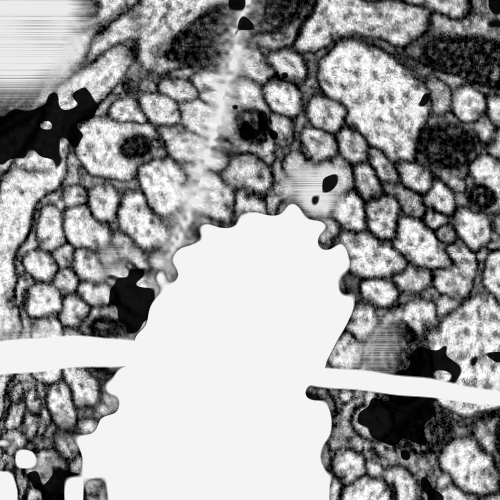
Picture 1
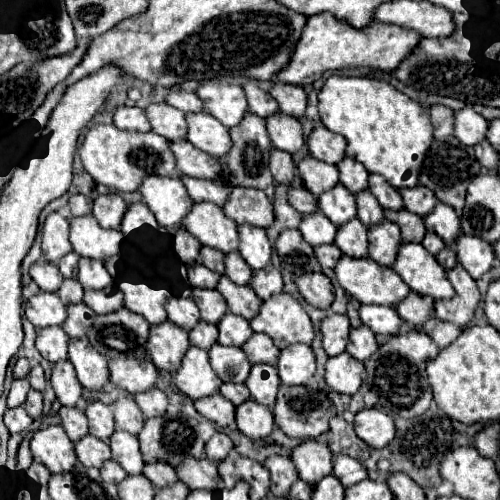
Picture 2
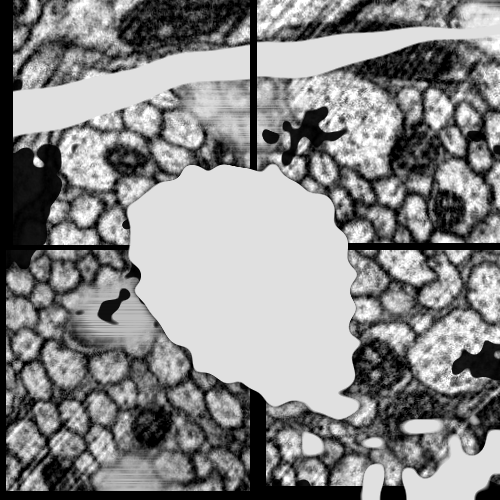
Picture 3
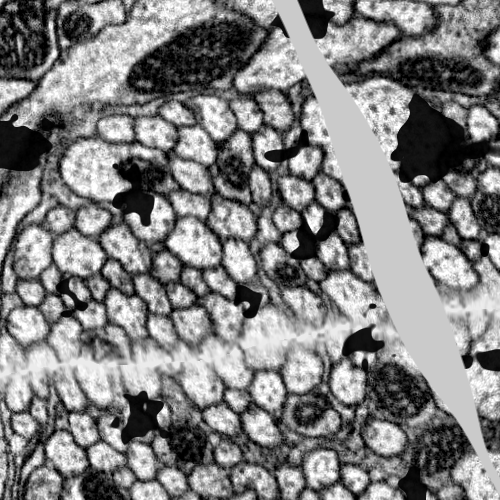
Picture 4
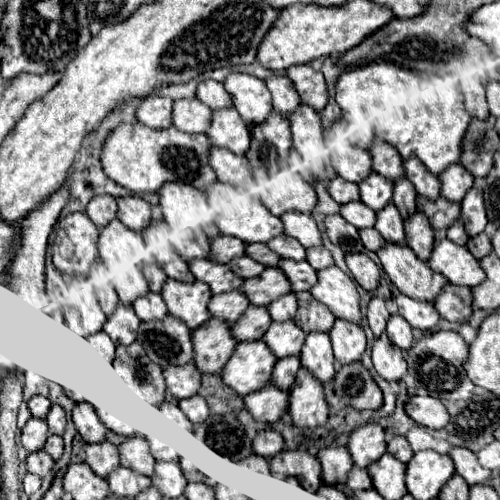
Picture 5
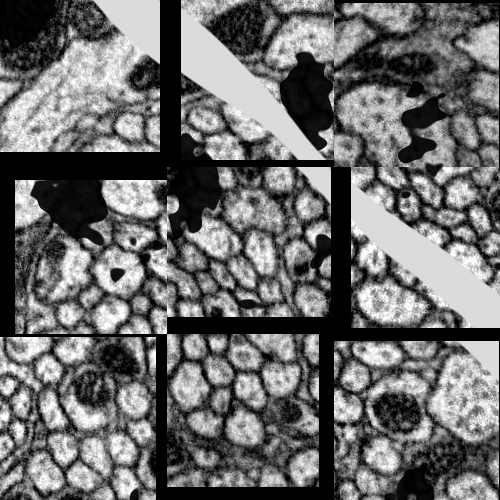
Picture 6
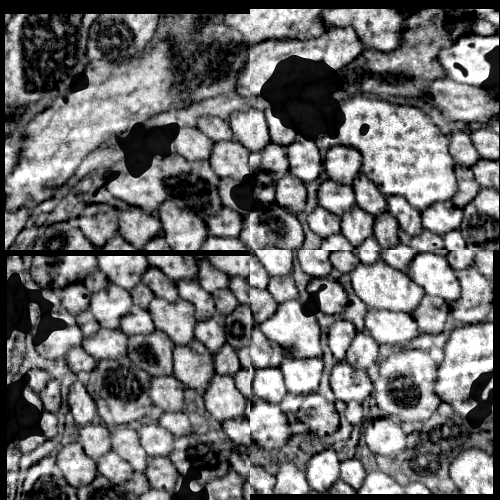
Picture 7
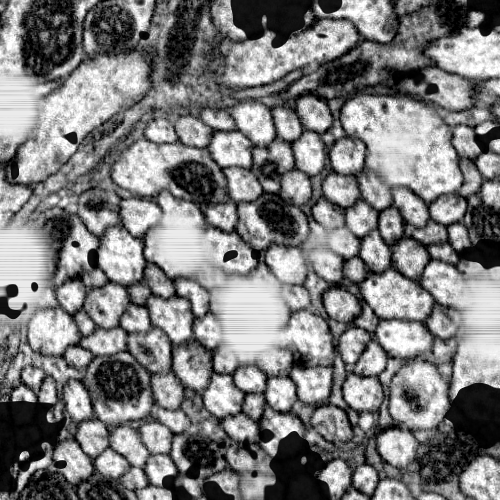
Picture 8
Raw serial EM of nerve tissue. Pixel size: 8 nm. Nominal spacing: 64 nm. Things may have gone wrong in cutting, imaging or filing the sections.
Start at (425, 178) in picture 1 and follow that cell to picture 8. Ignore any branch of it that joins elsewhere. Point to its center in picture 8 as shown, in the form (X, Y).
(449, 209)

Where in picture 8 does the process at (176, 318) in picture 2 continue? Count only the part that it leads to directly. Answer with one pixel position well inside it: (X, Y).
(208, 331)

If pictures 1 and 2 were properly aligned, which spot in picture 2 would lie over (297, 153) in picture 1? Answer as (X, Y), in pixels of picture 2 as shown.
(294, 184)

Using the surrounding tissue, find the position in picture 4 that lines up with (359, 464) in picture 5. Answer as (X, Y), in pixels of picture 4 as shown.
(315, 490)

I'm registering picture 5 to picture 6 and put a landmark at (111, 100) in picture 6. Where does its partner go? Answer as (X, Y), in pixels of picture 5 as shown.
(141, 89)

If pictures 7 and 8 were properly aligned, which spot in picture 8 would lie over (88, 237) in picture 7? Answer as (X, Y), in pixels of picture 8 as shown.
(84, 223)

